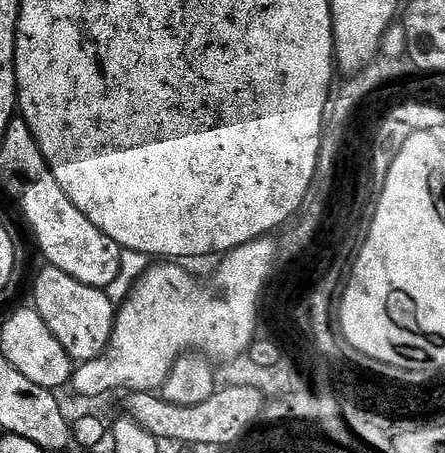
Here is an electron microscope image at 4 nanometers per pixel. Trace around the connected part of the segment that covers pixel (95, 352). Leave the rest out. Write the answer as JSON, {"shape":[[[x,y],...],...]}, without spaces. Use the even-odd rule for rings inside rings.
{"shape":[[[44,265],[44,270],[35,278],[35,302],[33,309],[45,320],[49,332],[61,340],[61,348],[71,357],[72,363],[82,364],[99,358],[111,343],[115,327],[116,303],[106,289],[81,284],[55,266]]]}

